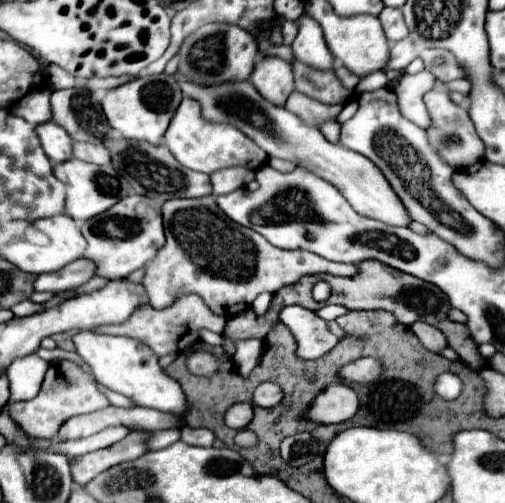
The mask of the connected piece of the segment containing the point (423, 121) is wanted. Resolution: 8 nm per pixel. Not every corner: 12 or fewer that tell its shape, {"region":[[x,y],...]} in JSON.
{"region":[[429,71],[405,73],[393,89],[405,119],[429,125],[423,95],[435,87]]}

